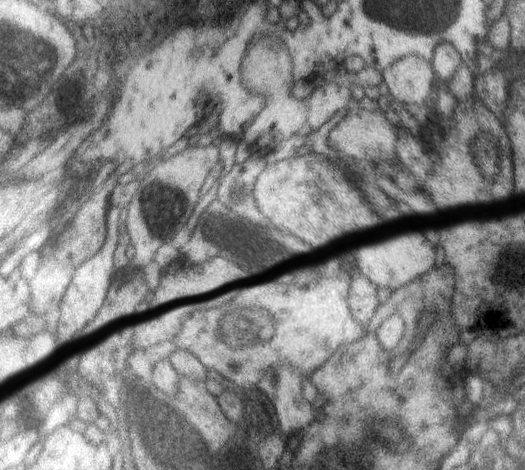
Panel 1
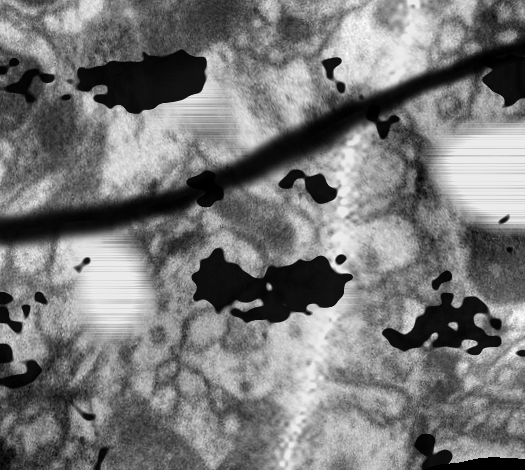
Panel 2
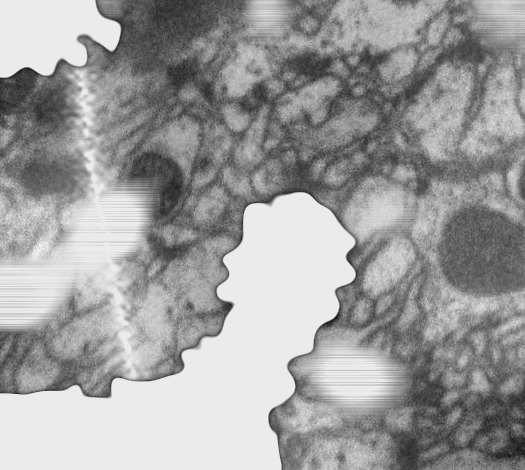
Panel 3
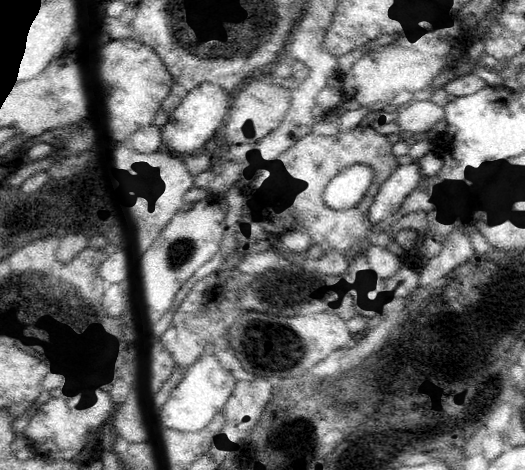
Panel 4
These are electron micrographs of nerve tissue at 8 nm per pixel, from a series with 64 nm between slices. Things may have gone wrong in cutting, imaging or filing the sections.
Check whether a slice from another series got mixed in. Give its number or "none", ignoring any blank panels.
none

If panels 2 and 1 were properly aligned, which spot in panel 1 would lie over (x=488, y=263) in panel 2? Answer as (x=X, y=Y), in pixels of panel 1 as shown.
(x=488, y=262)

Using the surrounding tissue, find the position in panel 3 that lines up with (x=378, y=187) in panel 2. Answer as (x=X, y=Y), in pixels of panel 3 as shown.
(x=382, y=216)

